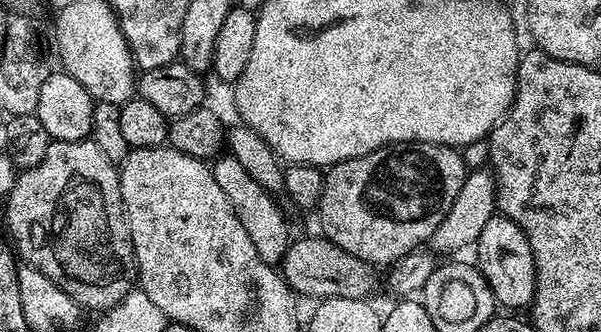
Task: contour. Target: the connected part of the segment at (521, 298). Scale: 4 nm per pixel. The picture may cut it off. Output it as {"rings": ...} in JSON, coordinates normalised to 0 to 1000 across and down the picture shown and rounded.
{"rings":[[[822,651],[804,675],[804,699],[797,699],[790,732],[794,780],[790,798],[810,843],[822,898],[835,925],[849,922],[849,937],[860,940],[865,922],[879,925],[887,907],[887,883],[894,864],[890,783],[884,759],[884,735],[877,711],[854,666],[839,651]]]}

